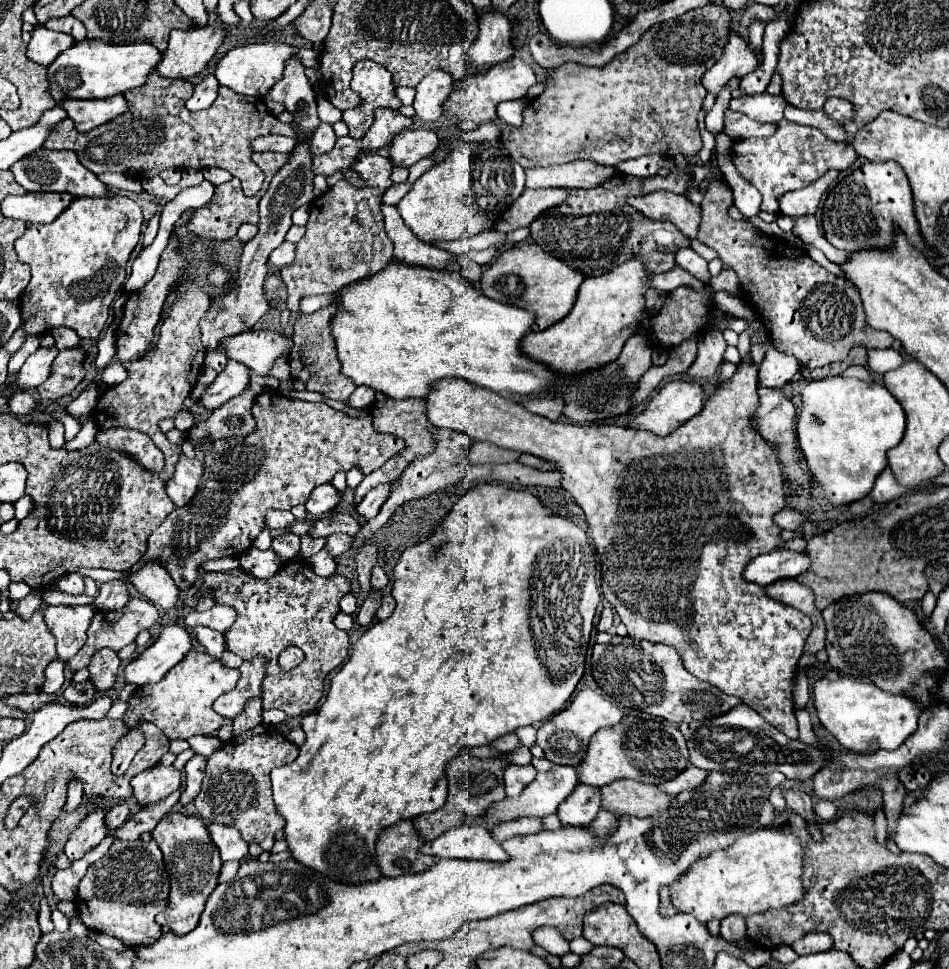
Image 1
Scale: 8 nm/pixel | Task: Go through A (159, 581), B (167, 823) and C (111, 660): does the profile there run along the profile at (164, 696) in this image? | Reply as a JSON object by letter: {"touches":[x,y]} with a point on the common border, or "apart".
{"A":"apart","B":"apart","C":"apart"}

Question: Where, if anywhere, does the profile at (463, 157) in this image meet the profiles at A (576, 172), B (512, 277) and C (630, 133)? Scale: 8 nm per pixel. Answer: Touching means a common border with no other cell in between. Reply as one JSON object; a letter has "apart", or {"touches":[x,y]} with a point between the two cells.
{"A":{"touches":[524,177]},"B":"apart","C":{"touches":[512,156]}}

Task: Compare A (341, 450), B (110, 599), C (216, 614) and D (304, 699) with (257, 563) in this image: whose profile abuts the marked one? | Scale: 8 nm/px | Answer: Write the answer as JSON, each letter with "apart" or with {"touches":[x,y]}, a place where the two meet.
{"A":{"touches":[244,552]},"B":"apart","C":"apart","D":{"touches":[260,578]}}

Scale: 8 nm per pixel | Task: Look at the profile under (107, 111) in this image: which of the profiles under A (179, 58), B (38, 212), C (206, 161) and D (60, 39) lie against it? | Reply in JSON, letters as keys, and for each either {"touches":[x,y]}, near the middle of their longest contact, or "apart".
{"A":"apart","B":"apart","C":{"touches":[100,124]},"D":"apart"}

